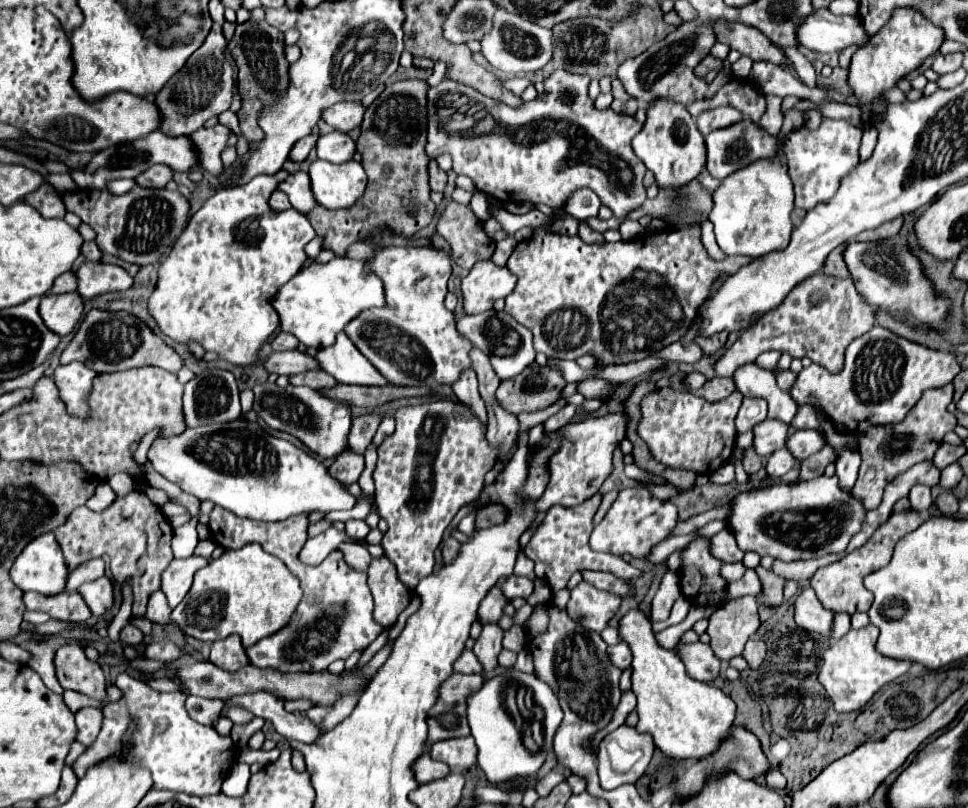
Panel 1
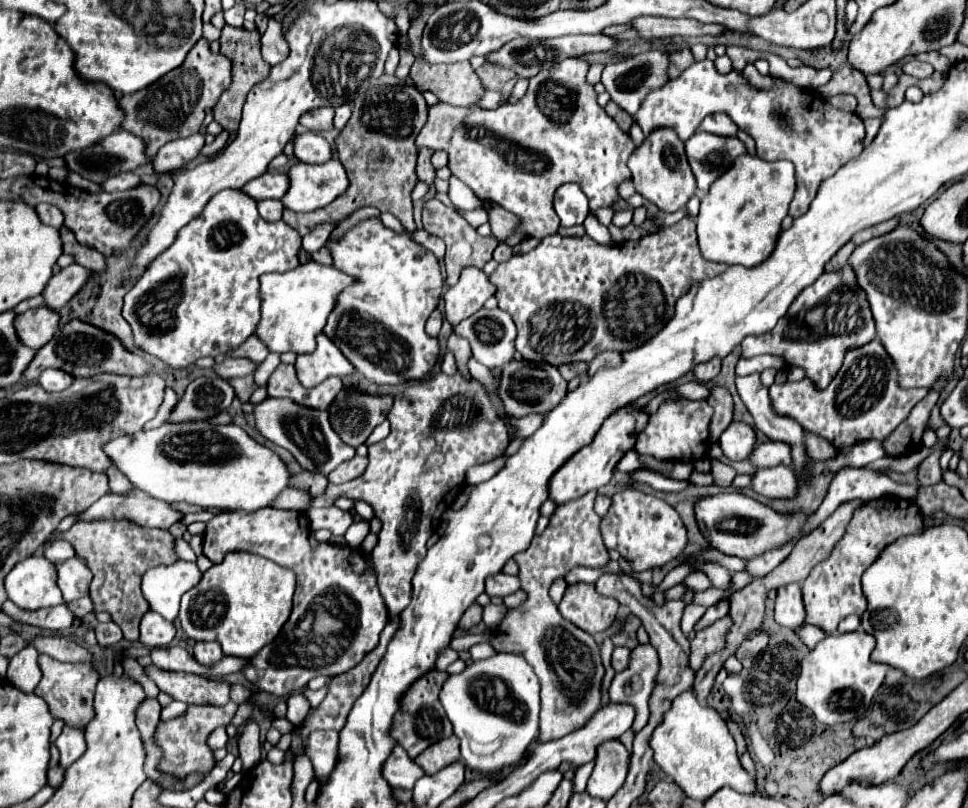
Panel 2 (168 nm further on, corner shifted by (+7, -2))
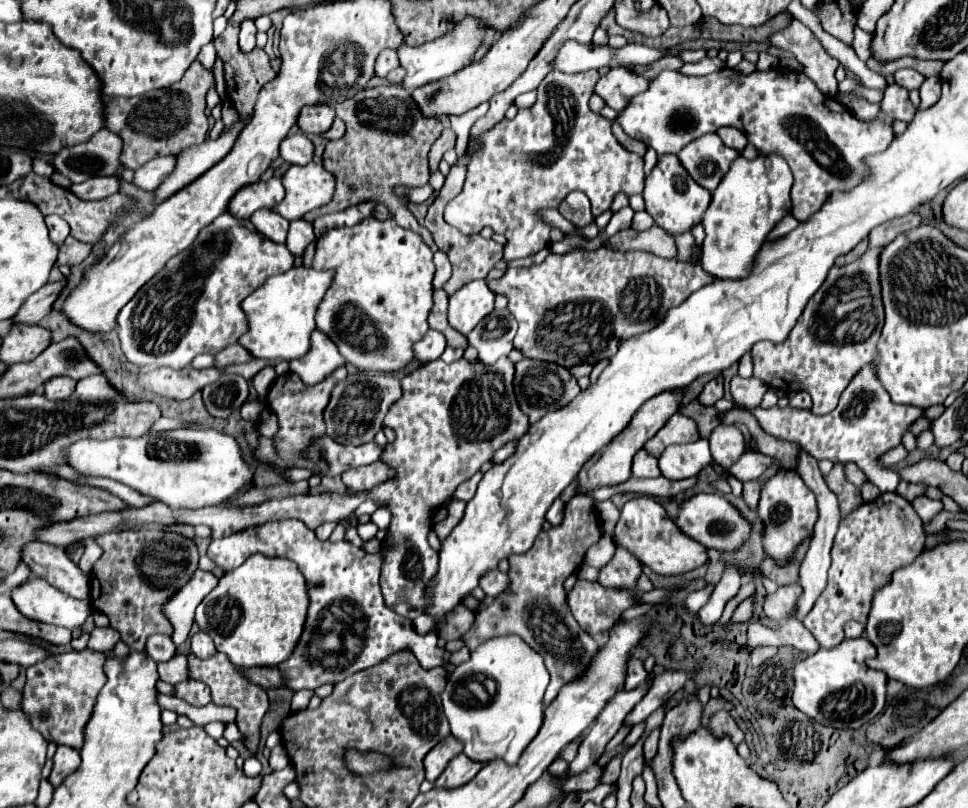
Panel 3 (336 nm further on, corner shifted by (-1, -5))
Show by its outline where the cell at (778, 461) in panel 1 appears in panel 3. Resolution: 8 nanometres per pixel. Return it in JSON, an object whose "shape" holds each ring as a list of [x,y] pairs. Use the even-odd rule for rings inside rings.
{"shape":[[[784,470],[776,472],[772,480],[766,480],[762,486],[762,496],[758,504],[758,512],[766,524],[766,536],[764,536],[764,550],[770,558],[776,558],[780,564],[786,562],[794,548],[814,532],[814,522],[818,518],[816,510],[816,498],[812,490],[802,482],[796,470]]]}

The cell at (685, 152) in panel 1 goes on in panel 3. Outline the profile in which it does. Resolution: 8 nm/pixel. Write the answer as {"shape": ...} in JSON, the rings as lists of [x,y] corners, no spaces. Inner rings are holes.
{"shape":[[[664,154],[658,158],[652,172],[646,176],[646,186],[642,196],[646,200],[646,212],[654,218],[656,226],[660,226],[672,236],[682,234],[690,230],[694,224],[698,224],[710,204],[710,192],[700,184],[696,184],[692,176],[688,176],[676,154]]]}

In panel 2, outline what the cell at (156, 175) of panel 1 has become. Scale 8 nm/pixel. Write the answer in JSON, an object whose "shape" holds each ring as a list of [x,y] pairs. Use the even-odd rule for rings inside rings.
{"shape":[[[118,173],[116,177],[108,177],[104,183],[100,183],[100,189],[106,193],[112,191],[128,191],[140,183],[136,173]]]}

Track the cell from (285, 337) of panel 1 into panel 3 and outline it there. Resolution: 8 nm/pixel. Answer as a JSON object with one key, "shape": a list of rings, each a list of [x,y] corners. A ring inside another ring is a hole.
{"shape":[[[232,344],[216,354],[216,368],[224,370],[228,364],[246,364],[250,360],[254,360],[254,356],[248,356],[248,350],[240,348],[240,344]]]}

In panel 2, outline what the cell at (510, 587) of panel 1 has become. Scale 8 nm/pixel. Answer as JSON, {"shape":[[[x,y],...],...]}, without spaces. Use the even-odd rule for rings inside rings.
{"shape":[[[496,573],[496,575],[486,579],[486,593],[490,597],[504,597],[504,595],[510,595],[510,593],[514,593],[518,589],[520,589],[518,577]]]}

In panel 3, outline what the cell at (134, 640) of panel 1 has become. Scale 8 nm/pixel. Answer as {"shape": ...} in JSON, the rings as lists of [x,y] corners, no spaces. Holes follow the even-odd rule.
{"shape":[[[106,626],[106,628],[94,628],[92,634],[90,634],[88,648],[90,648],[90,650],[96,650],[96,652],[110,654],[118,642],[120,642],[120,634],[118,634],[112,626]]]}

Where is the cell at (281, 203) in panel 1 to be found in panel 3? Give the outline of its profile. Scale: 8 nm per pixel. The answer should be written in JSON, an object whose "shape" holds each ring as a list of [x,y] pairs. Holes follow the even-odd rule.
{"shape":[[[262,208],[260,212],[254,212],[250,216],[252,224],[256,226],[258,232],[262,232],[266,238],[274,240],[274,242],[284,242],[286,234],[288,234],[288,220],[280,218],[278,212],[272,212],[270,208]]]}

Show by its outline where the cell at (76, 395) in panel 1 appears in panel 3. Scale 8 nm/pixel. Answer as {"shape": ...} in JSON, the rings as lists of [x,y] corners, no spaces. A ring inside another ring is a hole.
{"shape":[[[60,376],[60,378],[48,380],[44,386],[46,386],[46,394],[44,394],[44,396],[46,396],[48,400],[64,400],[64,398],[68,398],[68,396],[74,392],[76,382],[74,382],[72,378]]]}

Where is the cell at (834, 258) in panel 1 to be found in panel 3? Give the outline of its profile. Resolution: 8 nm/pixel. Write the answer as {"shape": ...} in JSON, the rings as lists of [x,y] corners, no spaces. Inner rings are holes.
{"shape":[[[862,240],[854,250],[848,252],[848,254],[840,256],[836,259],[835,264],[837,266],[843,266],[845,264],[850,264],[851,262],[855,261],[856,258],[860,258],[864,252],[866,252],[866,246],[868,246],[868,240]]]}

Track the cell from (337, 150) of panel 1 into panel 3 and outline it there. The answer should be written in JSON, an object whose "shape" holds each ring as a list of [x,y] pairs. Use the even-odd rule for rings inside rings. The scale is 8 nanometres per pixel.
{"shape":[[[304,134],[288,136],[280,144],[280,156],[290,164],[310,164],[314,158],[314,144]]]}

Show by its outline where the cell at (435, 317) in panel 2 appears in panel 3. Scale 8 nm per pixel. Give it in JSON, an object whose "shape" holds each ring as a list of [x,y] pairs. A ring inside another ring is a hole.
{"shape":[[[428,330],[428,334],[414,344],[414,352],[416,352],[416,360],[420,362],[432,362],[438,360],[442,356],[446,348],[446,338],[442,332],[438,330]]]}

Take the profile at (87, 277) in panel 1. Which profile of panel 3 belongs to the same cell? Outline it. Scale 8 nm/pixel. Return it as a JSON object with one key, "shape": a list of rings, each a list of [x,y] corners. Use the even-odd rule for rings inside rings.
{"shape":[[[58,280],[58,282],[48,282],[44,288],[40,288],[38,292],[34,292],[20,308],[20,312],[14,316],[14,322],[24,322],[24,324],[38,324],[54,306],[56,298],[60,296],[60,292],[66,286],[66,280]]]}

